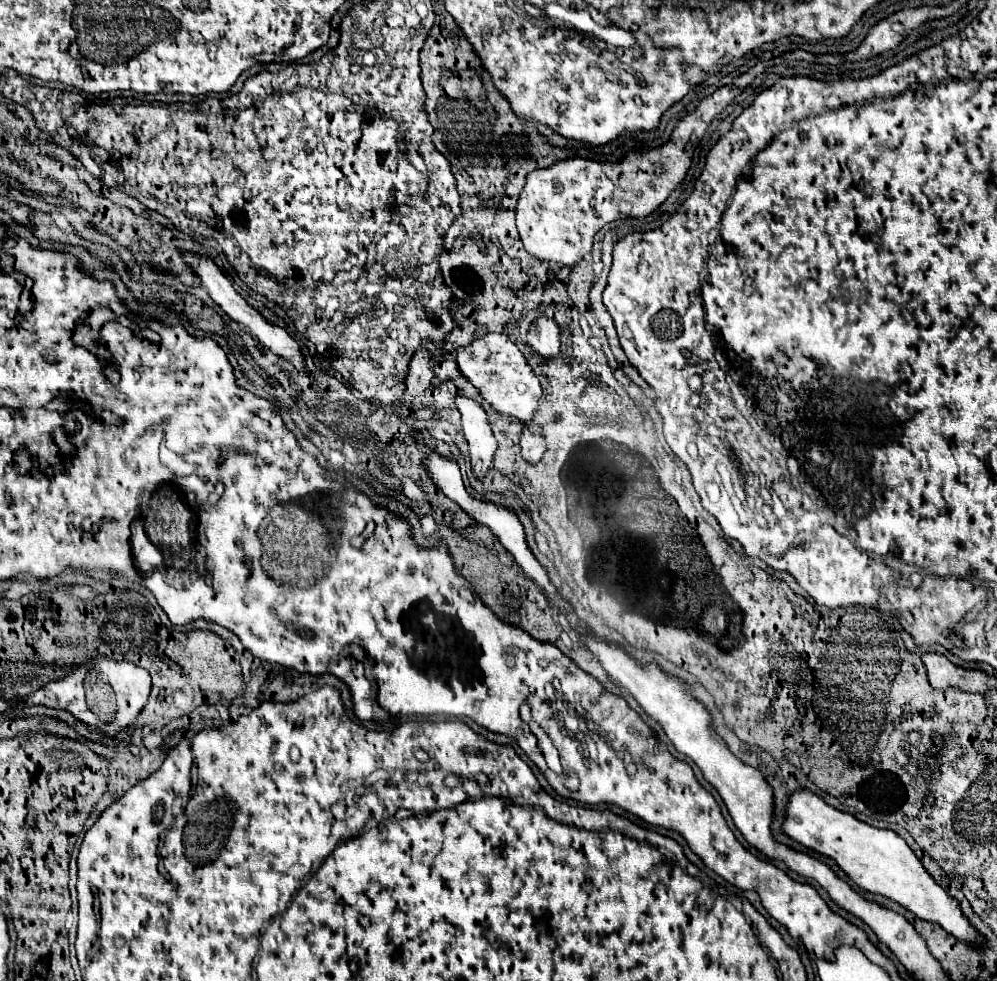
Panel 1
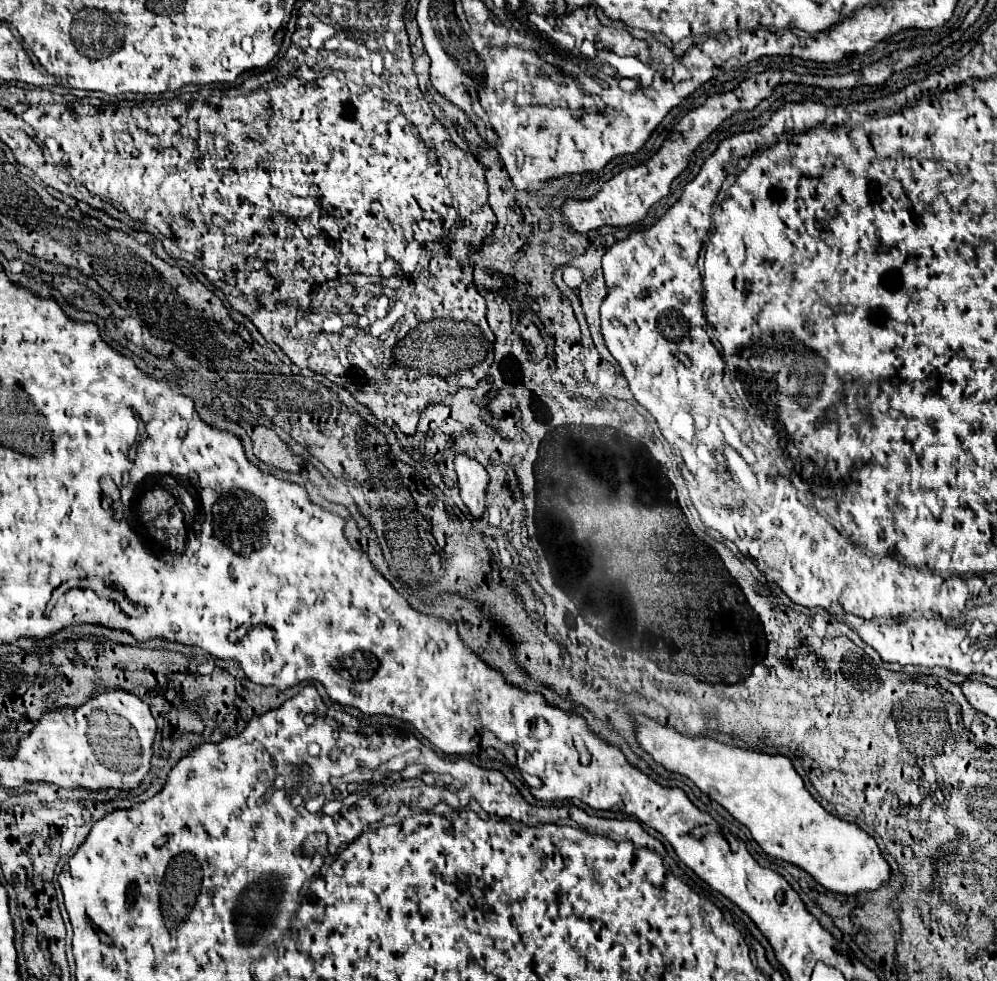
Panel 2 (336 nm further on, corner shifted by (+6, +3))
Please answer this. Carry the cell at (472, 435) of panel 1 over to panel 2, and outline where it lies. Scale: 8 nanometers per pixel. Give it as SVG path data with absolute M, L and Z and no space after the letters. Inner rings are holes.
M465 453L455 455L455 471L459 477L457 483L461 489L463 501L469 507L471 515L479 519L485 511L485 489L487 489L489 475L477 459L471 459Z

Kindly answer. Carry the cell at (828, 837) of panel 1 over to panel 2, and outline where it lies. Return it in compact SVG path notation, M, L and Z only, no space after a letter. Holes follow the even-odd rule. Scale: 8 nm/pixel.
M635 713L635 721L639 723L637 727L637 739L645 751L653 755L653 759L663 765L669 771L681 773L689 777L705 795L709 795L713 801L723 805L739 823L743 823L753 839L759 843L759 847L777 859L789 861L801 869L805 869L819 885L833 893L841 895L857 895L857 893L869 893L877 891L885 883L891 881L891 867L883 859L879 845L875 839L857 827L855 823L847 823L843 819L833 817L829 811L825 811L805 789L801 777L793 769L791 761L785 755L767 755L767 753L757 753L757 751L745 751L733 745L719 743L715 739L707 737L683 737L675 729L663 727L655 721L651 721L643 713Z

